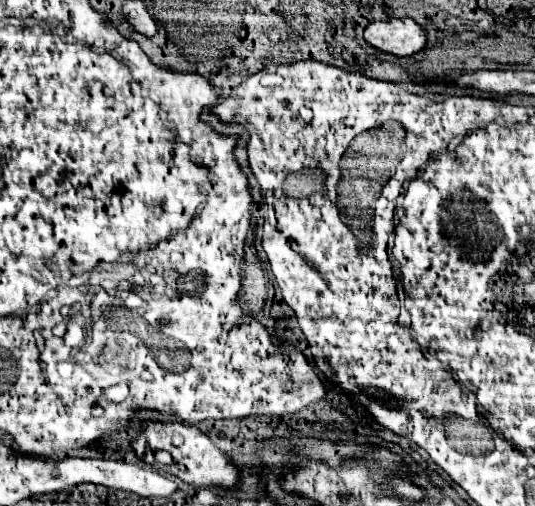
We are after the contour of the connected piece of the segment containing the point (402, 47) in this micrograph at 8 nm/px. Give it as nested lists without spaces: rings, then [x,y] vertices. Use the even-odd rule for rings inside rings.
[[[410,18],[372,22],[364,30],[364,40],[380,52],[394,56],[412,56],[426,44],[426,32]]]

